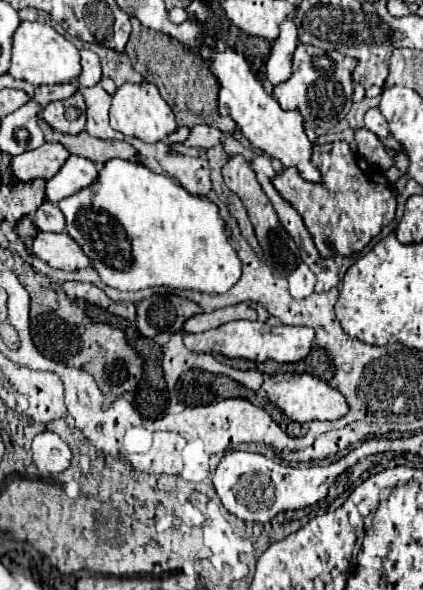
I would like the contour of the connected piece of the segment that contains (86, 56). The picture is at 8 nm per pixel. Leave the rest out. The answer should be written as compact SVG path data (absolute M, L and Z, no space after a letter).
M81 49L79 57L81 57L81 73L79 73L77 81L83 87L93 87L93 83L99 83L99 79L101 79L101 63L99 63L97 55L89 49Z

